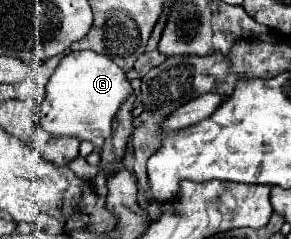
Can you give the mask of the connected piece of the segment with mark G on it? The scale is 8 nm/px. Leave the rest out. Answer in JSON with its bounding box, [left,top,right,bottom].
[30,51,132,147]

